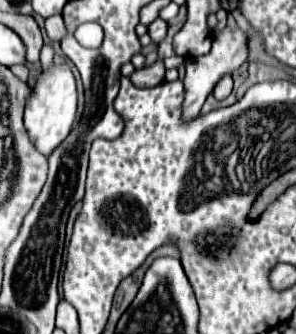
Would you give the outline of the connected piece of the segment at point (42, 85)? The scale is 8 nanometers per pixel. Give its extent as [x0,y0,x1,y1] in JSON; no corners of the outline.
[24,65,78,157]

